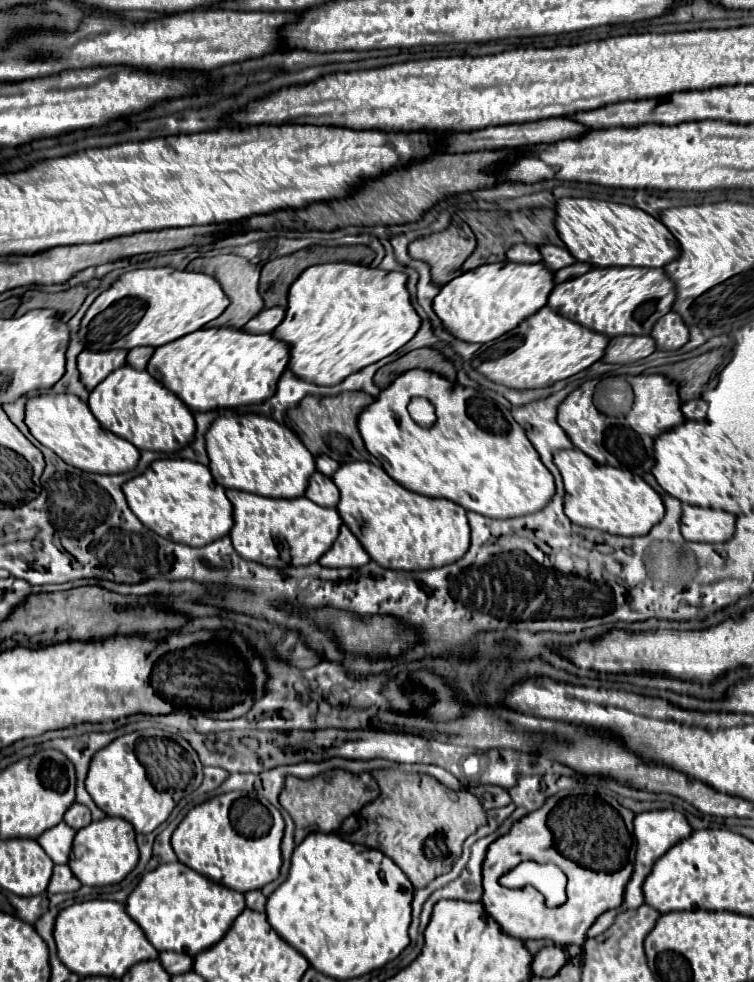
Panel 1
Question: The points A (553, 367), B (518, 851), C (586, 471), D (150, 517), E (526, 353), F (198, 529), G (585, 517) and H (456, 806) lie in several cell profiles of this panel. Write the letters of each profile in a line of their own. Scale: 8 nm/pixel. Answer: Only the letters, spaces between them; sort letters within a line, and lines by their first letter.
A E
B
C G
D F
H

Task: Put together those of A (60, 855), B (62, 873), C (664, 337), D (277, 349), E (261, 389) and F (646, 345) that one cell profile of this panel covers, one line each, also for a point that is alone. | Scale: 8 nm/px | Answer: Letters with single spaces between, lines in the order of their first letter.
A
B
C
D E
F

